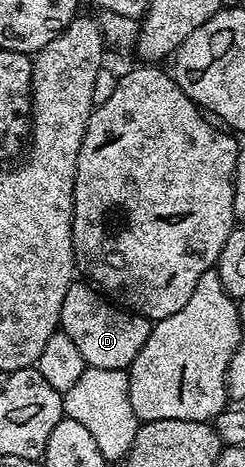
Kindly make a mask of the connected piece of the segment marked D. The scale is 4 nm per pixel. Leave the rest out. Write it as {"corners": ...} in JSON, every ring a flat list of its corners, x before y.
{"corners":[[74,281,67,289,67,297,63,297,60,330,75,341,90,367,125,371,139,357,139,349,143,349,152,328,150,320,118,307,88,282]]}

